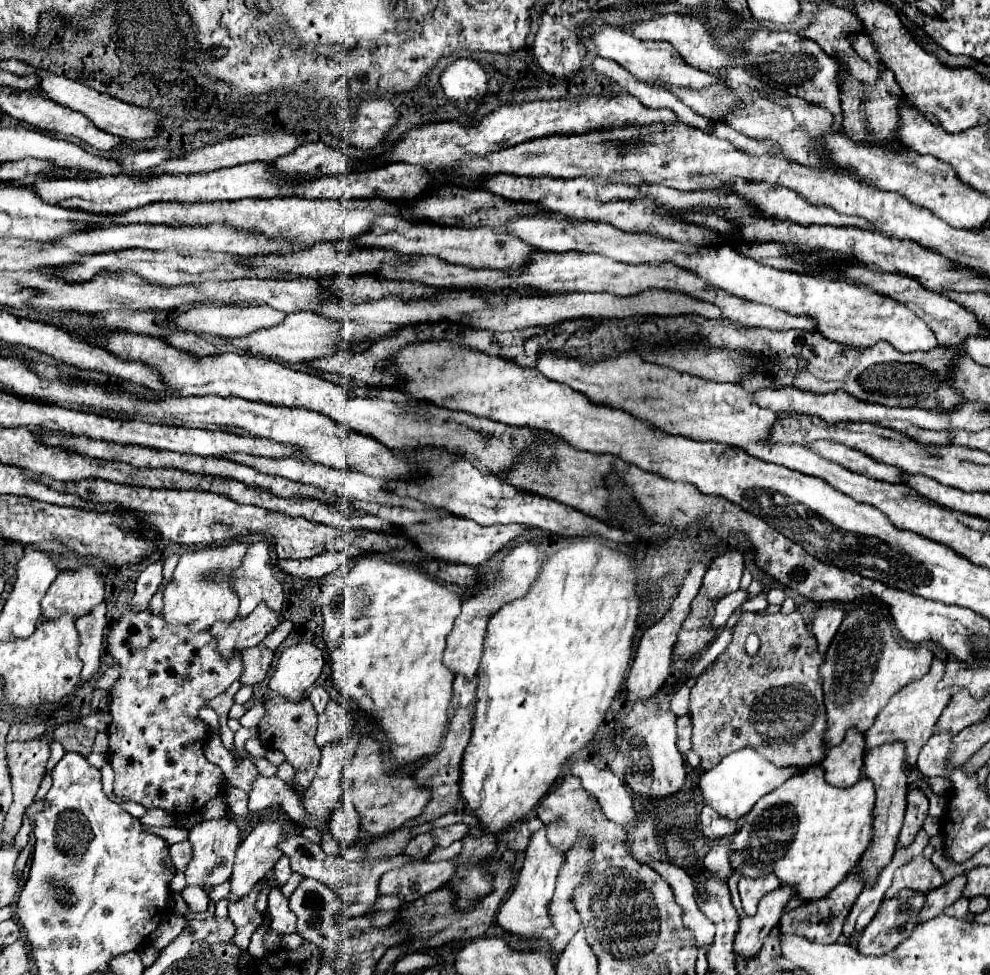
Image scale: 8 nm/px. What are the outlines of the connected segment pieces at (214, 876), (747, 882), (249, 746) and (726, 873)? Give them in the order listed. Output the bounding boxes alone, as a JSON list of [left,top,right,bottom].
[[185,818,241,888],[739,876,781,916],[245,738,268,758],[703,844,731,882]]

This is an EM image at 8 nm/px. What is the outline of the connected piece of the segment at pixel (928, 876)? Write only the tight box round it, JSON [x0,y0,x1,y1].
[885,854,942,900]

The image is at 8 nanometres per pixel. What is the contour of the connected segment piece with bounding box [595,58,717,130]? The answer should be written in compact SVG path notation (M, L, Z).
M597 58L595 60L595 70L603 72L611 80L615 80L623 90L627 90L631 96L635 96L647 108L667 108L667 110L673 110L679 122L691 124L693 128L699 128L699 130L715 130L715 126L717 126L717 122L705 118L705 116L693 112L689 106L685 106L667 88L653 88L653 86L637 80L631 72L627 72L623 66L619 66L613 60Z

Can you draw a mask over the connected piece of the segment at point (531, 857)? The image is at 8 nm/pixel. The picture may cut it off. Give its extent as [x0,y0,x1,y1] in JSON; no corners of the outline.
[497,828,563,940]

